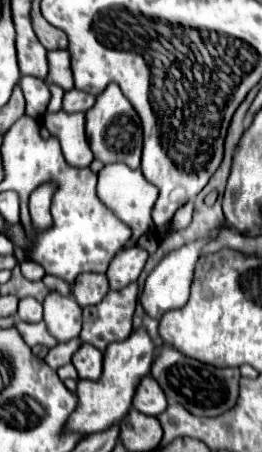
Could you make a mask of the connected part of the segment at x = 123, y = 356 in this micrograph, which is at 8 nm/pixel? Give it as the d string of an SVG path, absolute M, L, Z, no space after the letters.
M146 328L134 330L126 340L114 342L104 352L104 370L102 380L98 382L78 382L78 412L70 416L68 428L74 428L74 432L82 434L94 434L110 428L110 424L120 422L132 406L132 398L136 394L136 388L144 376L150 374L150 366L156 360L156 344L146 332Z

